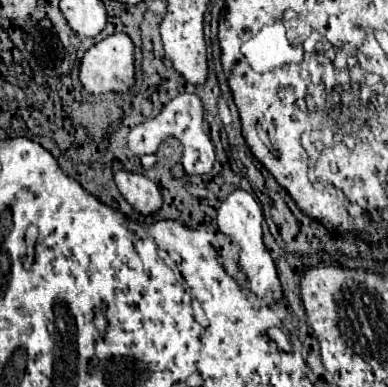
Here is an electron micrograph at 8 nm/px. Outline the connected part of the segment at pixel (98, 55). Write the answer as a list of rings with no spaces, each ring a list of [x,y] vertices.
[[[112,34],[102,42],[94,44],[82,58],[80,64],[80,82],[90,94],[104,94],[104,92],[128,92],[136,78],[134,78],[134,42],[128,34]]]

